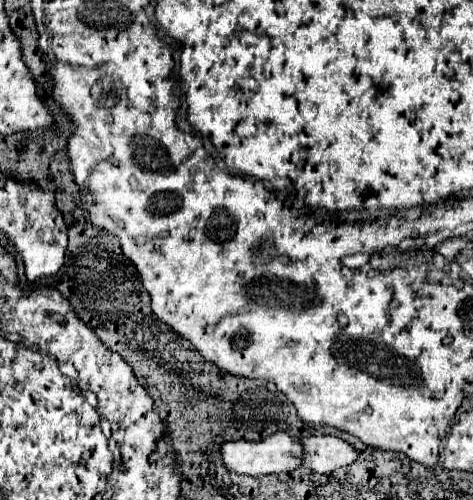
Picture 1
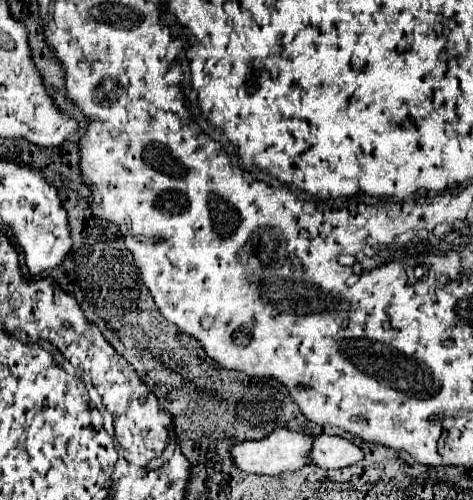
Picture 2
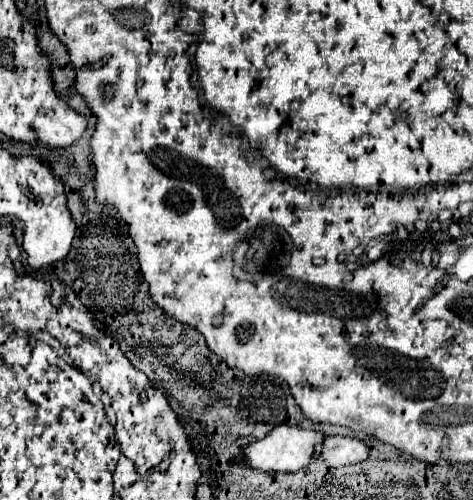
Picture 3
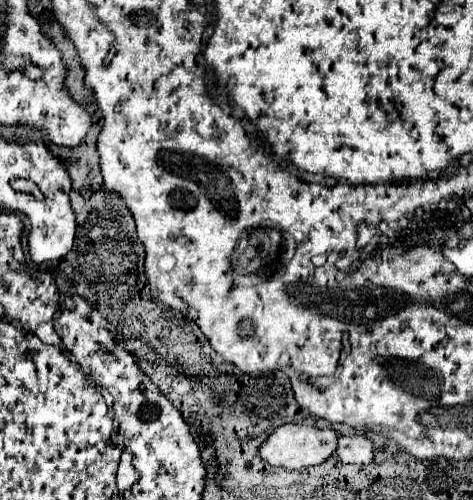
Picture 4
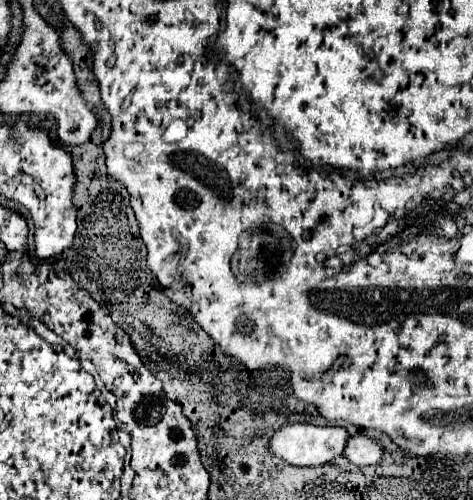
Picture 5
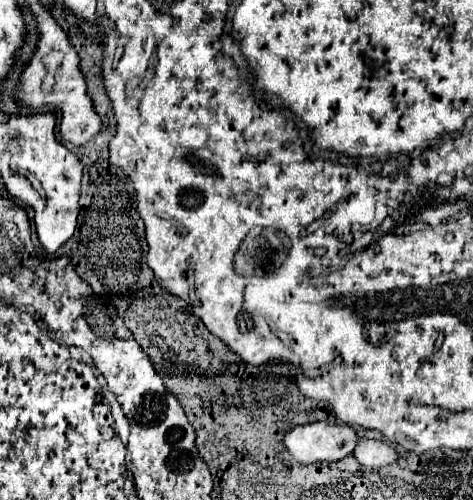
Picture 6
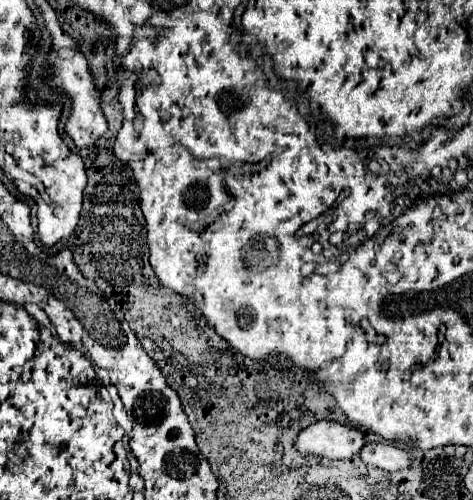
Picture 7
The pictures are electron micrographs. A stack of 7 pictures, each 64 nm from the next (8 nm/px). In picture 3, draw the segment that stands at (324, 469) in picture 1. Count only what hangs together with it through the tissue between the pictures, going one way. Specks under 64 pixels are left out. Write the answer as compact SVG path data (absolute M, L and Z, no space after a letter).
M328 436L322 446L322 460L330 468L358 464L368 458L366 442L350 436Z

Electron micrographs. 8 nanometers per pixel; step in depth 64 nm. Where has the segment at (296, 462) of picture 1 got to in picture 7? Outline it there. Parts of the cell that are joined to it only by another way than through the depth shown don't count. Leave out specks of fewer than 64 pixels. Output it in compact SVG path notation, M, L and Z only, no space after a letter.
M320 420L302 430L294 446L302 454L316 454L330 460L348 460L354 458L364 444L364 434L358 428Z

